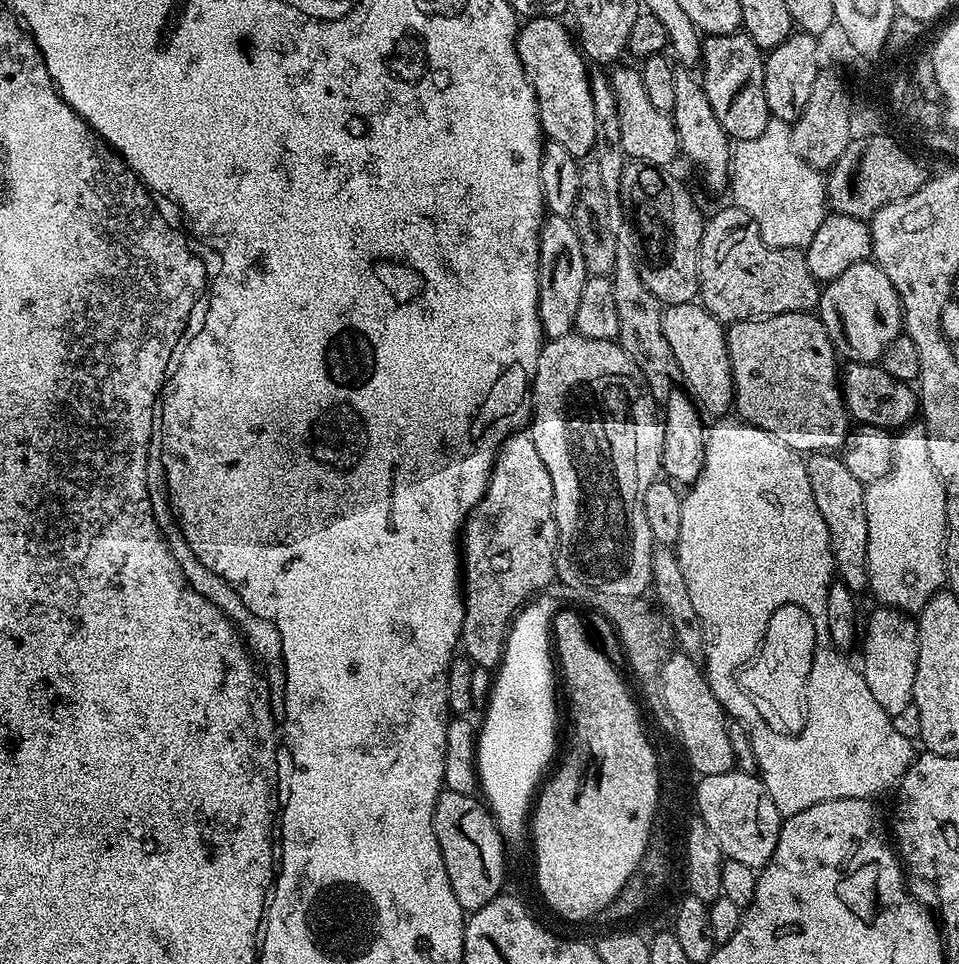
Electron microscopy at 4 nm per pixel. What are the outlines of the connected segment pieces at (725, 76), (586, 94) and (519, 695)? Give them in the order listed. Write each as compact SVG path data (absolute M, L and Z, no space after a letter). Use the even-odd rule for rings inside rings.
M743 30L721 36L705 35L703 37L700 49L702 67L699 69L698 79L704 86L704 93L710 106L714 106L714 114L718 114L718 122L722 122L722 130L733 141L758 138L770 119L764 89L764 57L765 53Z
M554 16L525 19L516 34L516 50L528 81L536 91L541 133L551 143L570 150L572 156L584 158L595 146L594 103L585 57L564 22Z
M540 594L516 613L508 630L504 658L491 685L486 707L488 717L484 720L484 728L482 724L478 732L478 784L482 792L484 788L483 799L508 842L523 836L525 839L534 797L556 752L556 692L552 689L554 652L550 647L550 633L557 611L558 601L553 596Z

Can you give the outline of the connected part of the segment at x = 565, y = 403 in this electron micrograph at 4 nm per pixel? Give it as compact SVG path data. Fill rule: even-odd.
M569 334L562 338L548 340L538 354L538 370L532 379L532 415L530 435L546 470L550 470L550 482L554 486L554 518L558 530L556 546L556 580L566 586L587 588L589 592L601 592L607 596L635 596L637 598L649 591L652 583L652 549L654 541L650 526L646 523L646 510L642 498L646 490L661 475L664 426L661 413L651 399L646 398L645 381L636 368L635 362L628 357L626 350L616 340L595 340L579 334Z

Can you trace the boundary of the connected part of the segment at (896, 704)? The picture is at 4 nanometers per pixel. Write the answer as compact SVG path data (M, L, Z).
M877 607L877 612L868 620L868 633L863 633L864 667L862 673L866 686L890 716L898 714L912 703L916 663L918 662L918 642L916 641L916 620L911 615L896 608Z

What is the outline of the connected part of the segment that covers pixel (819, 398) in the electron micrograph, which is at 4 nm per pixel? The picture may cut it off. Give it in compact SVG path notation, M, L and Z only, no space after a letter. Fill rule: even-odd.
M787 312L763 320L738 320L727 325L726 335L734 382L734 412L743 423L774 434L774 438L801 454L843 449L850 431L850 417L844 407L838 368L836 372L838 353L819 315Z

